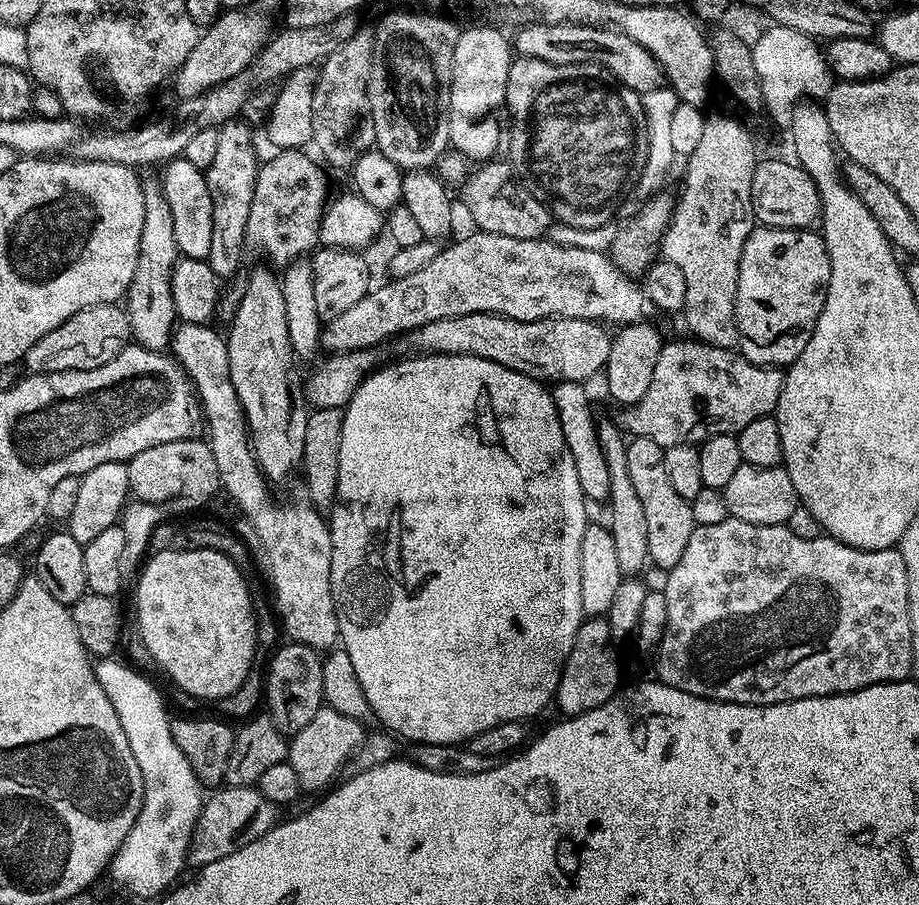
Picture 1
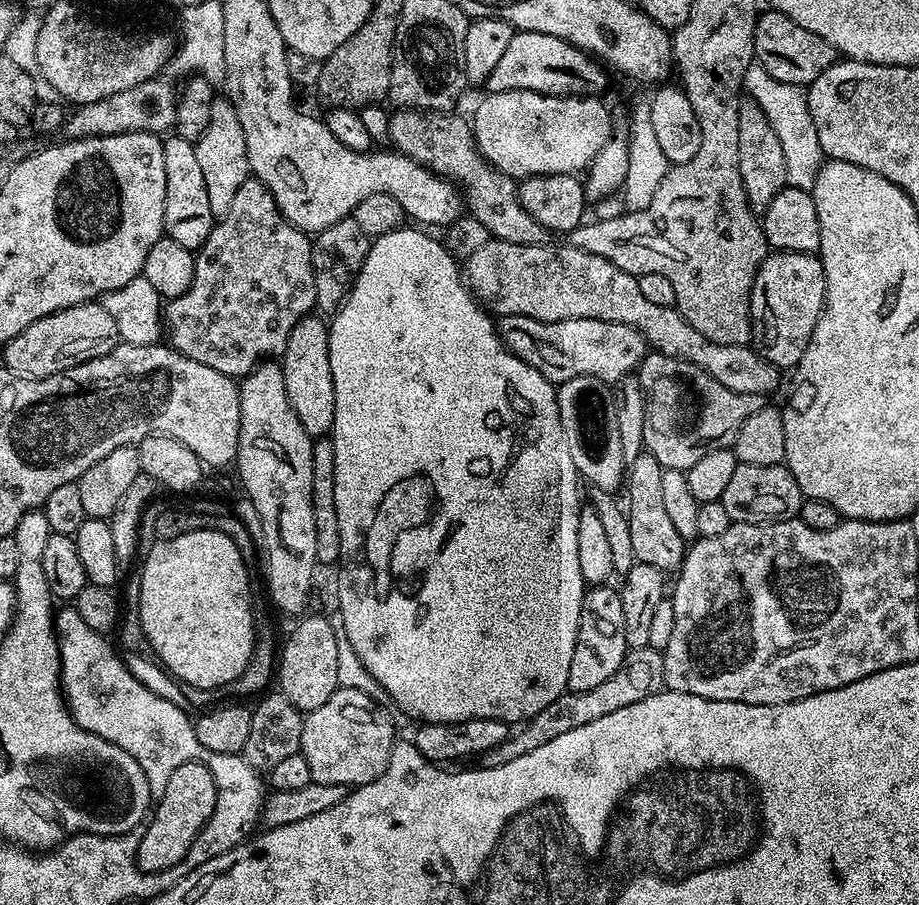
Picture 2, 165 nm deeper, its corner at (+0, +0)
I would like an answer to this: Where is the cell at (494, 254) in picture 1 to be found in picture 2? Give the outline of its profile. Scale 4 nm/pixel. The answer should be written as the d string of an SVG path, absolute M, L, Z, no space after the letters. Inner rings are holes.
M489 238L475 254L463 261L462 275L472 295L488 309L501 316L529 316L542 322L594 318L618 322L638 330L648 341L649 349L698 366L722 382L734 394L758 394L765 398L780 384L781 369L772 365L748 344L710 342L706 334L694 330L674 306L657 306L642 294L639 279L629 270L618 270L614 262L578 250L567 242L518 246Z

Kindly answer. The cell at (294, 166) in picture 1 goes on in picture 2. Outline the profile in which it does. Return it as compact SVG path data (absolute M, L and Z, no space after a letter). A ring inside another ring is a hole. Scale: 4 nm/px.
M249 178L238 186L238 194L230 201L230 210L226 210L218 222L213 223L206 242L195 253L196 265L194 266L194 278L190 282L190 290L178 298L168 300L162 308L162 320L166 325L166 340L186 358L194 358L194 362L202 362L202 366L210 366L210 370L218 370L218 374L226 374L233 378L243 378L256 369L256 365L267 361L269 358L280 358L286 350L287 339L295 324L304 316L309 315L316 308L315 274L312 272L312 246L313 241L309 233L296 228L280 212L276 204L276 197L261 180Z

